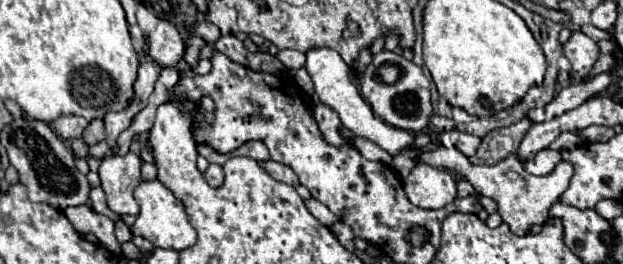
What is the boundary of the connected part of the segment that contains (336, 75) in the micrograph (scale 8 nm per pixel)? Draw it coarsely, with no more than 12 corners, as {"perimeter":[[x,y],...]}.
{"perimeter":[[330,48],[306,52],[320,102],[354,136],[392,156],[416,150],[412,133],[374,115]]}

